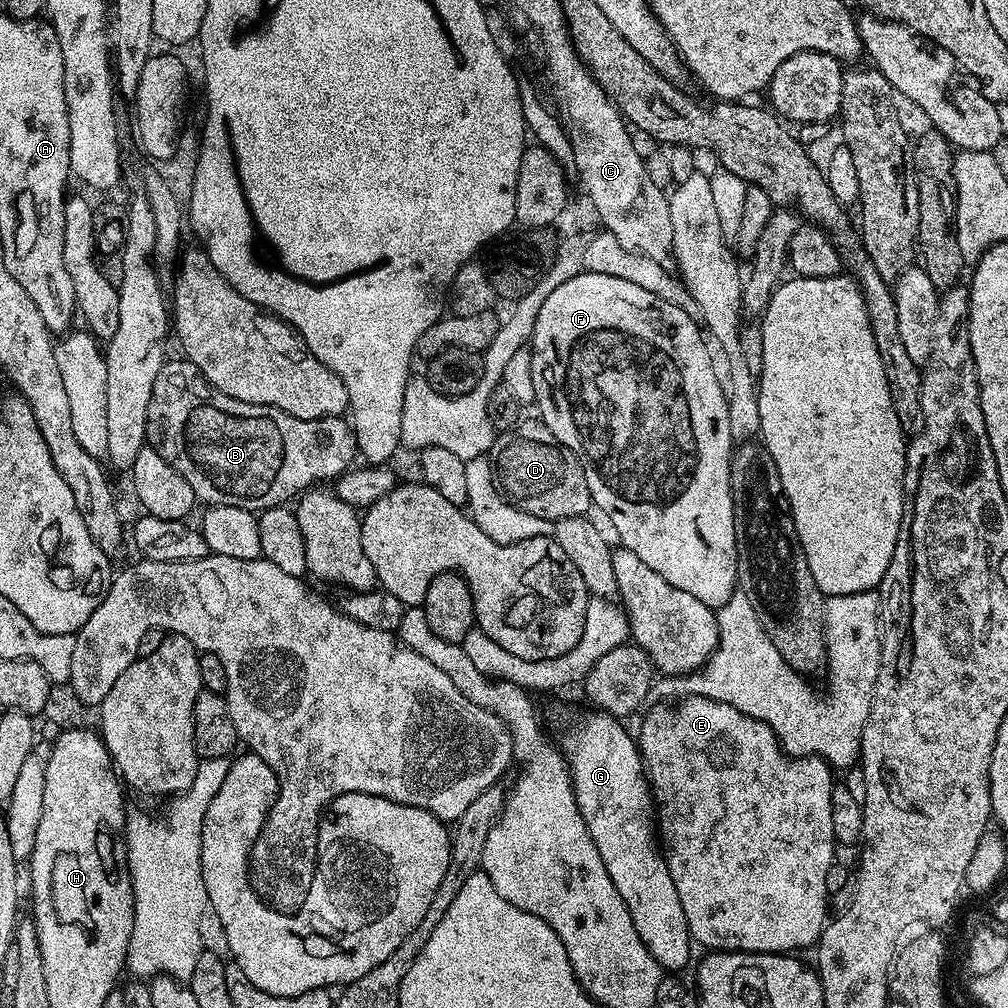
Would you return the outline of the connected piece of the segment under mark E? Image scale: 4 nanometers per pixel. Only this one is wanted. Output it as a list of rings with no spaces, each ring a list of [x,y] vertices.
[[[685,695],[683,698],[677,699],[673,704],[676,704],[673,708],[652,708],[645,714],[644,721],[640,724],[640,736],[638,732],[638,747],[640,757],[644,760],[644,767],[654,801],[654,816],[658,821],[658,840],[662,845],[664,861],[668,863],[670,878],[674,878],[674,890],[678,890],[678,902],[682,902],[682,910],[686,910],[688,935],[692,937],[693,941],[699,947],[701,944],[704,950],[715,950],[717,952],[775,952],[777,954],[796,954],[799,953],[799,948],[809,947],[808,949],[811,949],[819,941],[821,934],[824,932],[825,923],[830,916],[830,893],[826,890],[826,870],[830,870],[830,866],[837,859],[836,849],[838,849],[838,843],[834,836],[833,819],[831,817],[831,792],[834,785],[834,778],[832,778],[832,775],[834,775],[833,769],[827,760],[822,760],[819,756],[797,756],[795,758],[789,756],[780,747],[780,739],[774,734],[774,730],[770,726],[766,726],[766,722],[742,714],[742,710],[734,710],[734,706],[730,706],[726,702],[718,702],[705,696]]]

